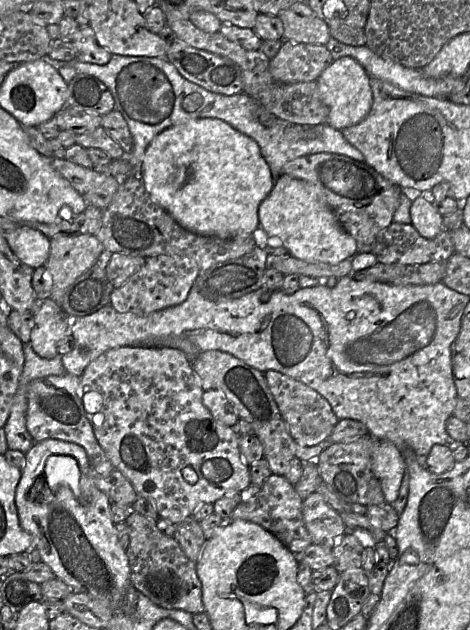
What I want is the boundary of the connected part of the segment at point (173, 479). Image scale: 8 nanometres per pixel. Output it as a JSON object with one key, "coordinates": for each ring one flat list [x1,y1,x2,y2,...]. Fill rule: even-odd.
{"coordinates":[[130,347,110,349,93,360,81,375,82,402,86,415,92,424,96,439,104,449,113,466,133,485,137,496,147,499,157,510,160,518,168,519,175,525,193,515,194,511,205,503,214,504,231,491,241,492,251,485,249,465,244,461,239,450,239,437,235,427,229,427,215,420,202,403,204,390,201,380,192,367,186,354,171,347]]}

